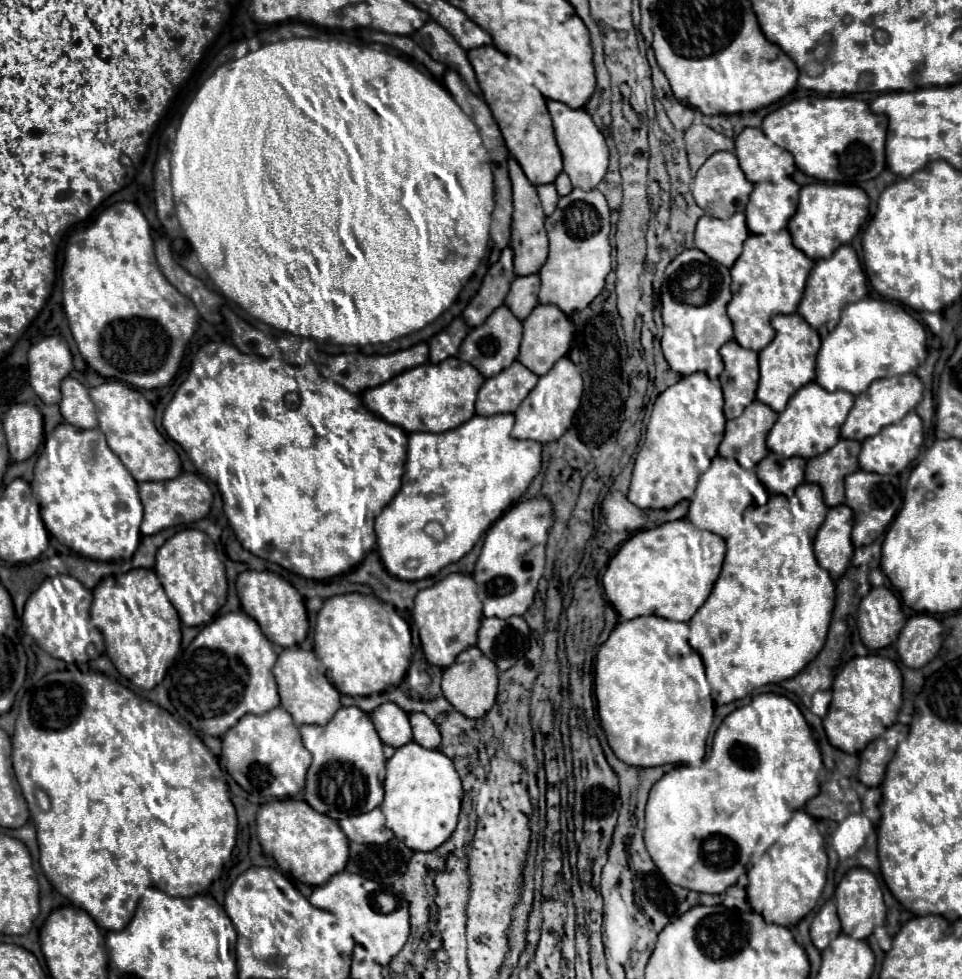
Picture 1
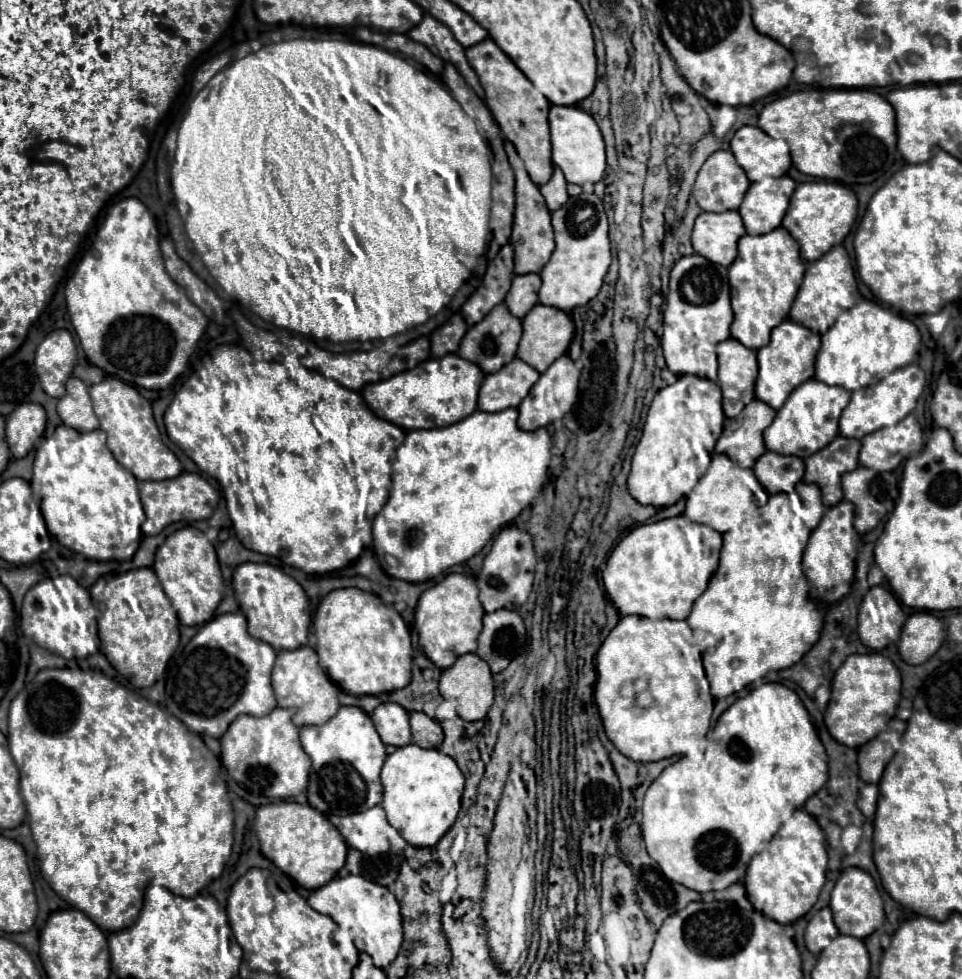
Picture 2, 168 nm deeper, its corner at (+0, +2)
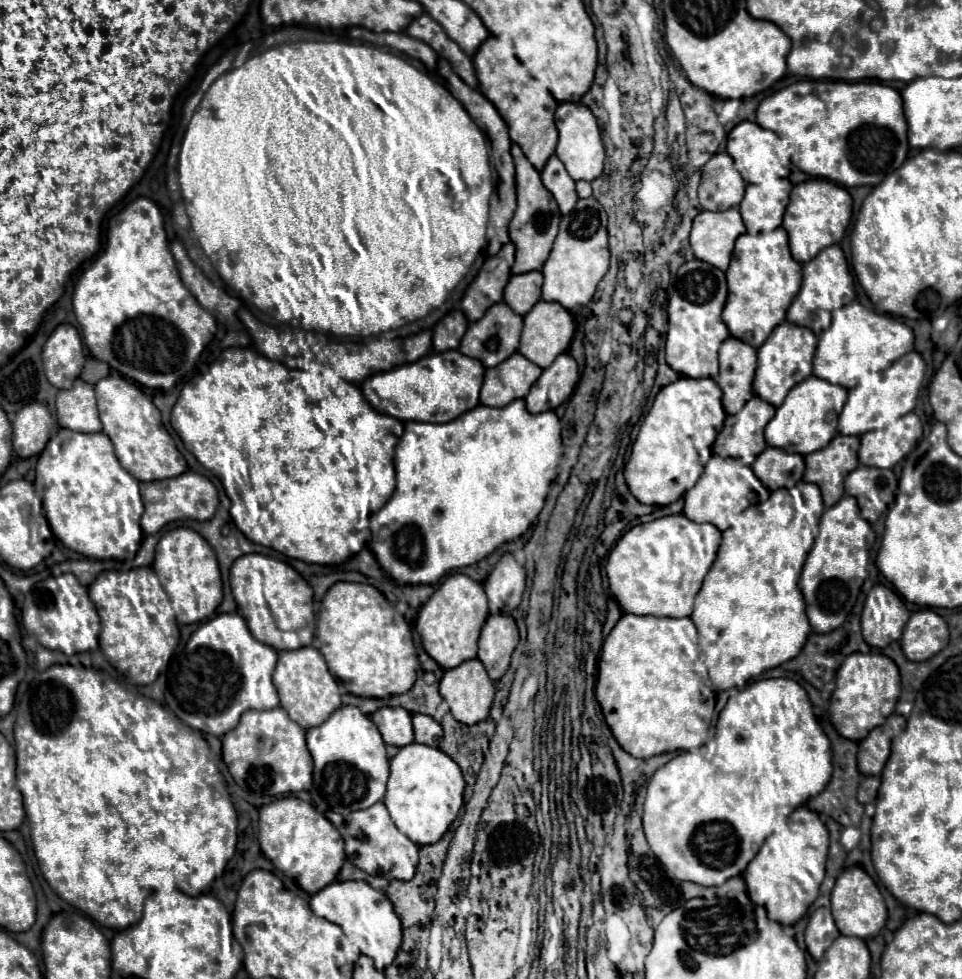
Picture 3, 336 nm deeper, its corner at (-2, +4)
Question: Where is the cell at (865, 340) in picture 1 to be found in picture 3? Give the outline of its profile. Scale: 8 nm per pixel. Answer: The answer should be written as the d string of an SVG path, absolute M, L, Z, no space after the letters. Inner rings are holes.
M854 301L850 305L832 311L832 325L822 333L816 347L814 375L850 389L858 385L864 373L884 371L892 363L896 363L896 359L900 359L904 351L912 349L914 349L914 333L906 323L902 323L892 315L876 313L864 307L862 303Z

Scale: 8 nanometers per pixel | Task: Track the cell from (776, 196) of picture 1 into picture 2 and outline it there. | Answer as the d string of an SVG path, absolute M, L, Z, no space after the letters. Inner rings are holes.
M766 177L758 183L752 183L746 191L746 197L738 209L748 235L764 235L780 227L782 213L790 203L790 193L794 193L796 183L784 177Z

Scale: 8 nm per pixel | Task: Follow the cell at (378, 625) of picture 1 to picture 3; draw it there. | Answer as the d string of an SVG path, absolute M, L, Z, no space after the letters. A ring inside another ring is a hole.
M336 583L322 599L314 642L328 669L348 693L390 697L406 693L417 679L419 662L410 625L372 585Z

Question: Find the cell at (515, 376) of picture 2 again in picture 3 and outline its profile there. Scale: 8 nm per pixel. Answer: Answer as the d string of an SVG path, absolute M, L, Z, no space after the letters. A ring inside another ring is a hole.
M516 353L500 363L500 367L486 369L480 403L486 407L506 407L514 399L524 399L540 373L540 367Z

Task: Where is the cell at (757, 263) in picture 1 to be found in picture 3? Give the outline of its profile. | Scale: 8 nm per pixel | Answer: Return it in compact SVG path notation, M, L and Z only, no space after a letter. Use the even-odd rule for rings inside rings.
M782 227L768 233L744 233L736 239L728 277L728 301L722 313L732 337L758 349L764 345L768 335L776 325L786 319L788 303L800 291L800 271L802 265L796 263L788 251L788 235Z

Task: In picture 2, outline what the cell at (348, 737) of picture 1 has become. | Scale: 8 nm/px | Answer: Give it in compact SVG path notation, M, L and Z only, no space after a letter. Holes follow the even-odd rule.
M340 707L324 725L300 729L300 741L312 759L308 803L320 813L350 815L366 811L382 801L380 769L386 759L386 747L380 741L370 715L360 707Z

